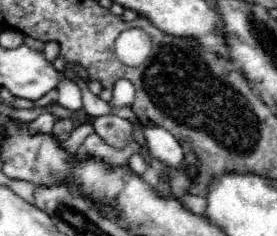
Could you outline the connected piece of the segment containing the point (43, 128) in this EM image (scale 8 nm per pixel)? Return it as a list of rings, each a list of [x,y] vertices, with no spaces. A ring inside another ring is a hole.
[[[44,111],[32,123],[28,123],[28,133],[30,135],[36,135],[36,133],[52,133],[54,123],[56,123],[56,119],[50,113]]]

